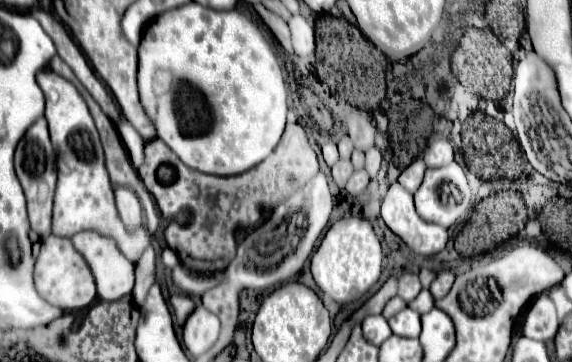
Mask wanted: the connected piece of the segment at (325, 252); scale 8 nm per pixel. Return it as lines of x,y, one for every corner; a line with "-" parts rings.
347,217
335,221
311,257
311,273
315,283
337,303
351,303
361,299
379,281
381,271
383,249
371,223
363,217

